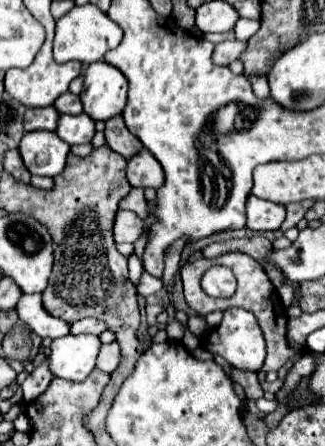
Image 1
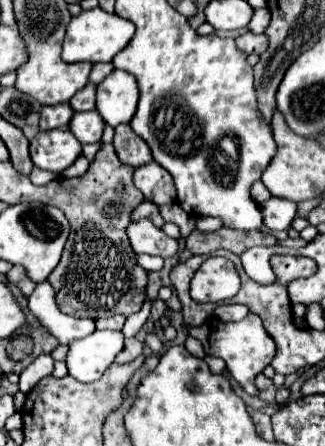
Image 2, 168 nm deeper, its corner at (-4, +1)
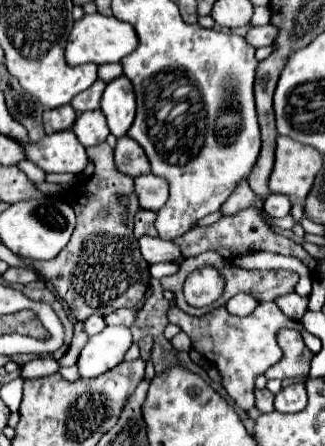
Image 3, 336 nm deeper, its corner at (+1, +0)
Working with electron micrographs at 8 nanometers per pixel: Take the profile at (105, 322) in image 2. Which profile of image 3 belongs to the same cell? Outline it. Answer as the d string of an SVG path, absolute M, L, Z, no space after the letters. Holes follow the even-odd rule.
M119 309L105 317L105 325L125 325L131 327L135 321L135 309Z

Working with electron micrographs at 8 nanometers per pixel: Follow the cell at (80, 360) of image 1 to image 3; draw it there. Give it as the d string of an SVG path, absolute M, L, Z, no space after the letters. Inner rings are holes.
M105 327L101 333L89 337L77 359L79 377L95 379L119 365L131 341L131 331L127 327Z

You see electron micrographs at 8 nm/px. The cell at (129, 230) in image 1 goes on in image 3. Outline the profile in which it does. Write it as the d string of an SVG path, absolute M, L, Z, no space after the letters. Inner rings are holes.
M143 235L139 239L139 249L149 263L173 263L181 255L179 247L173 241L165 241L161 237L149 237L149 235Z

